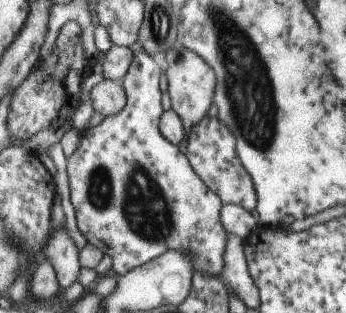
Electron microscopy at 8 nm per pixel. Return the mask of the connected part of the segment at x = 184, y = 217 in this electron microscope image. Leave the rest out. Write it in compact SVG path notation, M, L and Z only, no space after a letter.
M132 47L134 60L128 74L123 78L122 84L127 92L127 105L122 112L105 117L104 120L95 127L86 130L81 135L80 143L76 143L76 151L67 159L67 174L69 180L69 200L73 206L76 216L77 228L86 238L86 242L95 244L99 249L102 249L104 254L112 258L112 269L123 277L135 268L144 266L152 259L158 258L168 249L178 249L181 253L186 253L191 256L191 265L193 272L208 273L209 275L220 274L222 268L222 251L225 245L225 230L222 228L218 220L218 211L222 206L219 198L199 179L199 175L191 167L191 163L184 158L184 154L178 152L178 146L172 146L159 131L159 119L162 118L162 108L160 108L160 88L158 88L158 78L160 78L160 68L154 61L154 57L150 56L146 50L141 47Z

